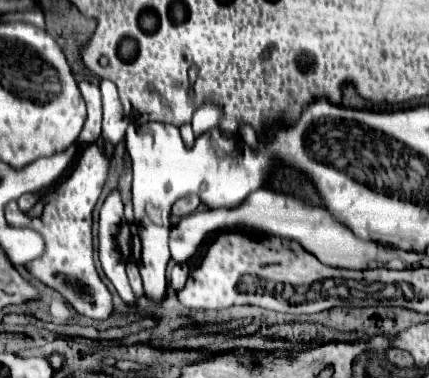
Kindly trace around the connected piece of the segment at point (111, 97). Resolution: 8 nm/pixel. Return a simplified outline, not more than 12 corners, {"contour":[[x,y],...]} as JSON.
{"contour":[[100,86],[102,138],[118,144],[130,120],[116,86]]}

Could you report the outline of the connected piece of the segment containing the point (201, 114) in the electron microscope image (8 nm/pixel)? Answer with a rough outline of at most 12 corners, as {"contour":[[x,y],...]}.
{"contour":[[204,104],[194,112],[192,130],[198,134],[208,132],[220,122],[222,112]]}

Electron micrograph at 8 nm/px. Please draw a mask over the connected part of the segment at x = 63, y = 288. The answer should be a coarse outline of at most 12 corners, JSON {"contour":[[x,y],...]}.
{"contour":[[114,146],[84,148],[72,174],[10,226],[34,228],[26,266],[78,314],[106,320],[112,294],[92,260],[92,210]]}

